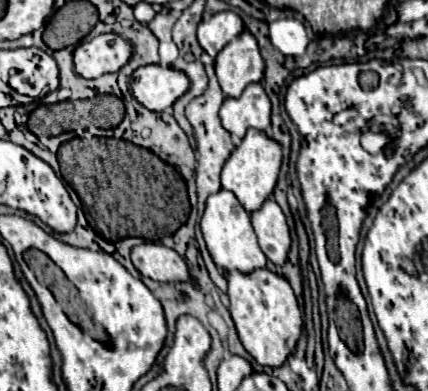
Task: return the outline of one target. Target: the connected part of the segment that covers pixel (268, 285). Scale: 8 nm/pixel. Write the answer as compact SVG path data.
M254 270L244 276L242 272L228 272L228 298L230 314L238 330L238 338L248 354L262 366L278 368L294 352L302 334L302 312L298 300L286 278L272 274L270 270Z

